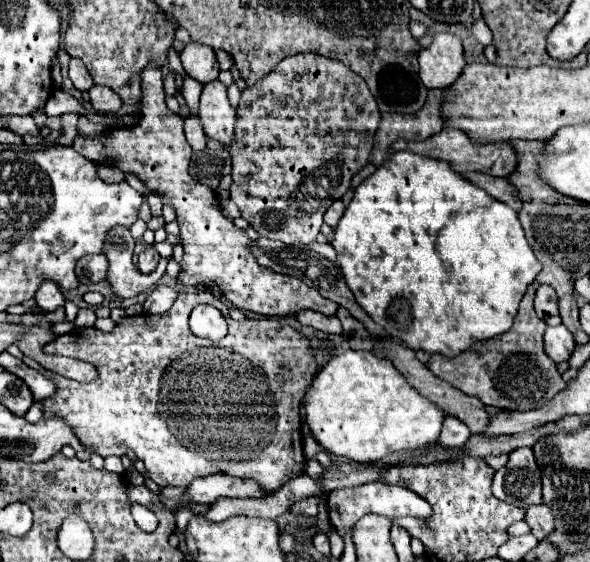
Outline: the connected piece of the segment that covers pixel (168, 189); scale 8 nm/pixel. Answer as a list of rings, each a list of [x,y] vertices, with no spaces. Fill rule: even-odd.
[[[149,64],[143,70],[143,98],[141,98],[141,120],[131,126],[131,128],[109,128],[103,130],[101,134],[89,138],[89,136],[77,136],[73,140],[73,150],[77,150],[81,156],[93,160],[95,164],[101,166],[113,166],[119,168],[123,174],[133,174],[137,176],[149,192],[161,196],[163,204],[169,204],[175,208],[177,214],[177,224],[181,228],[181,238],[183,238],[183,248],[185,248],[185,256],[181,260],[181,272],[177,276],[179,284],[183,286],[219,286],[223,292],[223,298],[229,300],[235,308],[247,310],[247,312],[255,312],[261,316],[293,316],[299,310],[315,310],[319,314],[325,316],[333,316],[337,312],[337,304],[323,298],[319,292],[315,292],[313,288],[309,288],[303,280],[295,278],[295,276],[285,276],[285,274],[277,274],[271,272],[267,268],[261,268],[257,264],[257,260],[253,258],[253,254],[247,248],[247,236],[243,230],[239,230],[229,218],[225,218],[221,214],[219,208],[219,200],[215,196],[215,192],[205,186],[195,182],[189,172],[187,166],[191,162],[191,146],[185,140],[185,132],[183,132],[183,118],[173,114],[167,106],[165,106],[165,90],[163,90],[163,74],[155,64]]]

